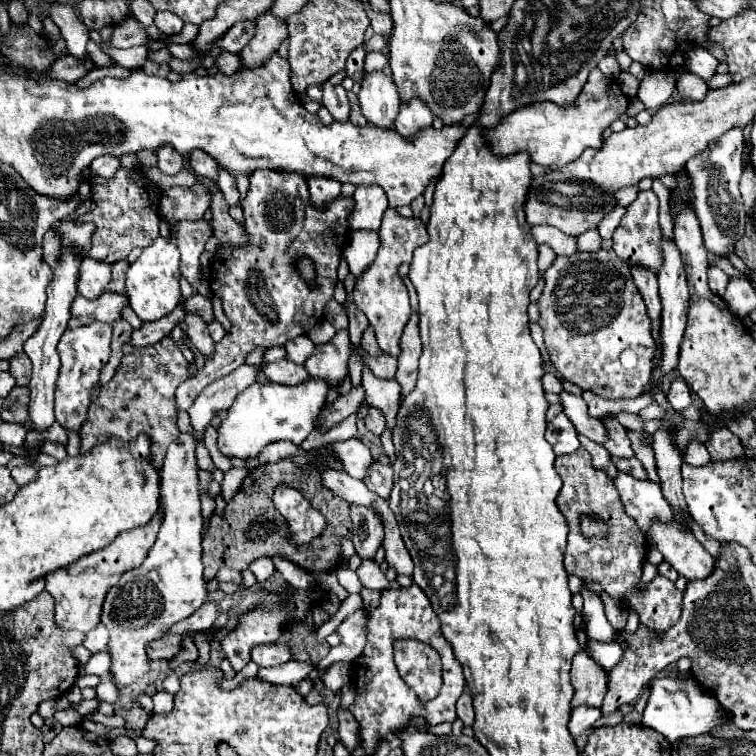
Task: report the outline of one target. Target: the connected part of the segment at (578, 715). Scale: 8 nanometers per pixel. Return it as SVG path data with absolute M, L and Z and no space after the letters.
M580 705L574 709L572 713L572 723L568 725L572 737L578 737L580 733L584 733L588 727L592 727L600 717L602 717L602 711L600 707L588 707L588 705Z

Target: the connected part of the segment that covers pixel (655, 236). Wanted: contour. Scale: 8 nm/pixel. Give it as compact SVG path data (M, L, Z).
M652 189L640 191L636 201L626 207L626 213L624 213L620 225L616 227L616 231L612 235L612 241L614 241L612 249L630 267L632 265L640 265L640 267L646 267L646 269L656 273L656 267L658 267L658 239L660 239L660 235L662 233L660 233L660 225L658 225L658 197L656 197L656 193Z

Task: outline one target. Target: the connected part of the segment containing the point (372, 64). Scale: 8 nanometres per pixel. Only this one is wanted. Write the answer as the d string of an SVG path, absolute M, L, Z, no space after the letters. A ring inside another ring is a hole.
M376 51L376 53L366 55L364 71L368 71L368 69L384 69L386 65L388 65L388 55L384 51Z

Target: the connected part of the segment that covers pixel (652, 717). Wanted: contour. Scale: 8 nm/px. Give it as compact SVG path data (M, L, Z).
M664 677L654 679L650 687L650 697L646 709L642 713L642 723L662 733L670 743L680 741L684 737L696 737L702 733L710 733L714 727L726 725L732 721L732 713L724 709L712 693L706 693L692 677L686 681Z

